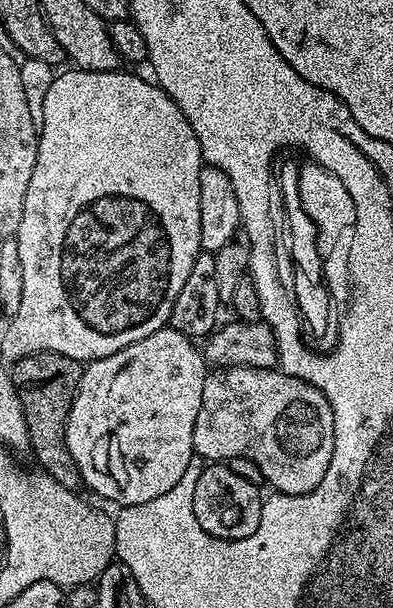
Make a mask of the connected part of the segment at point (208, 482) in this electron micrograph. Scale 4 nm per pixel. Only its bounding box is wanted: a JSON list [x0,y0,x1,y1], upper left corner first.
[194,463,262,541]

